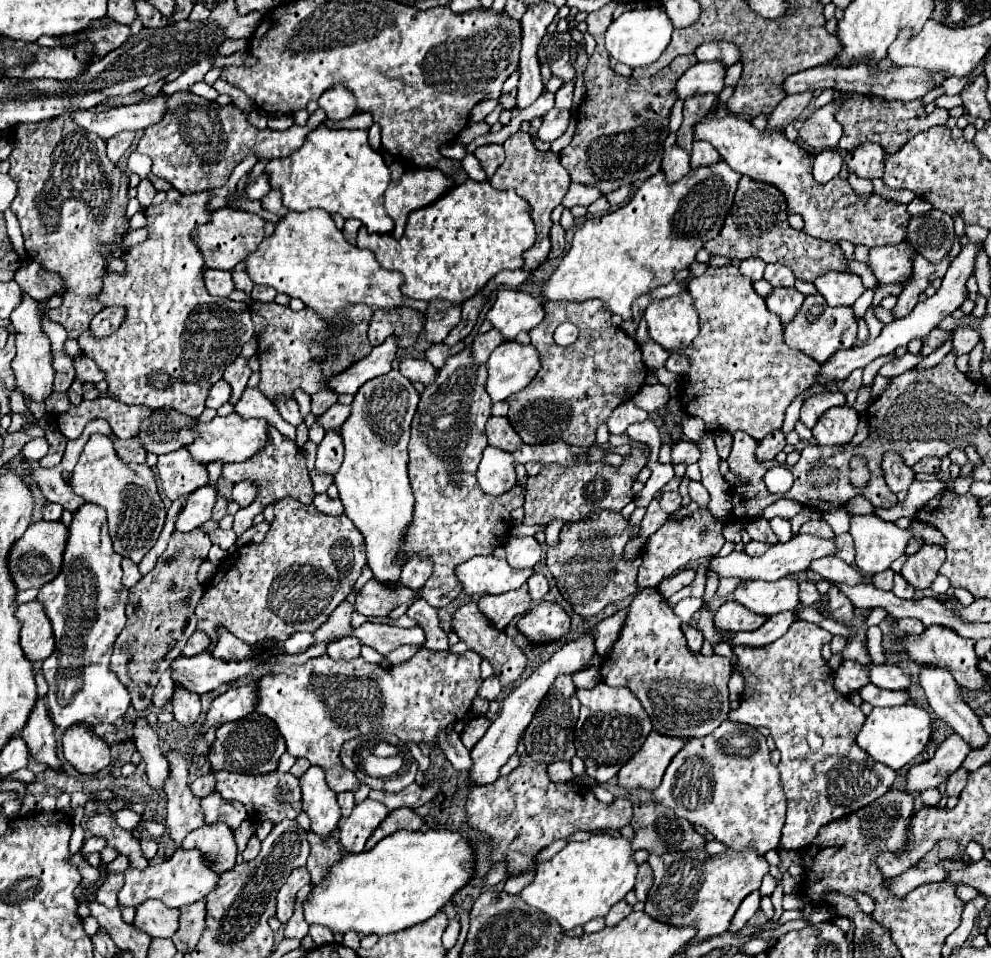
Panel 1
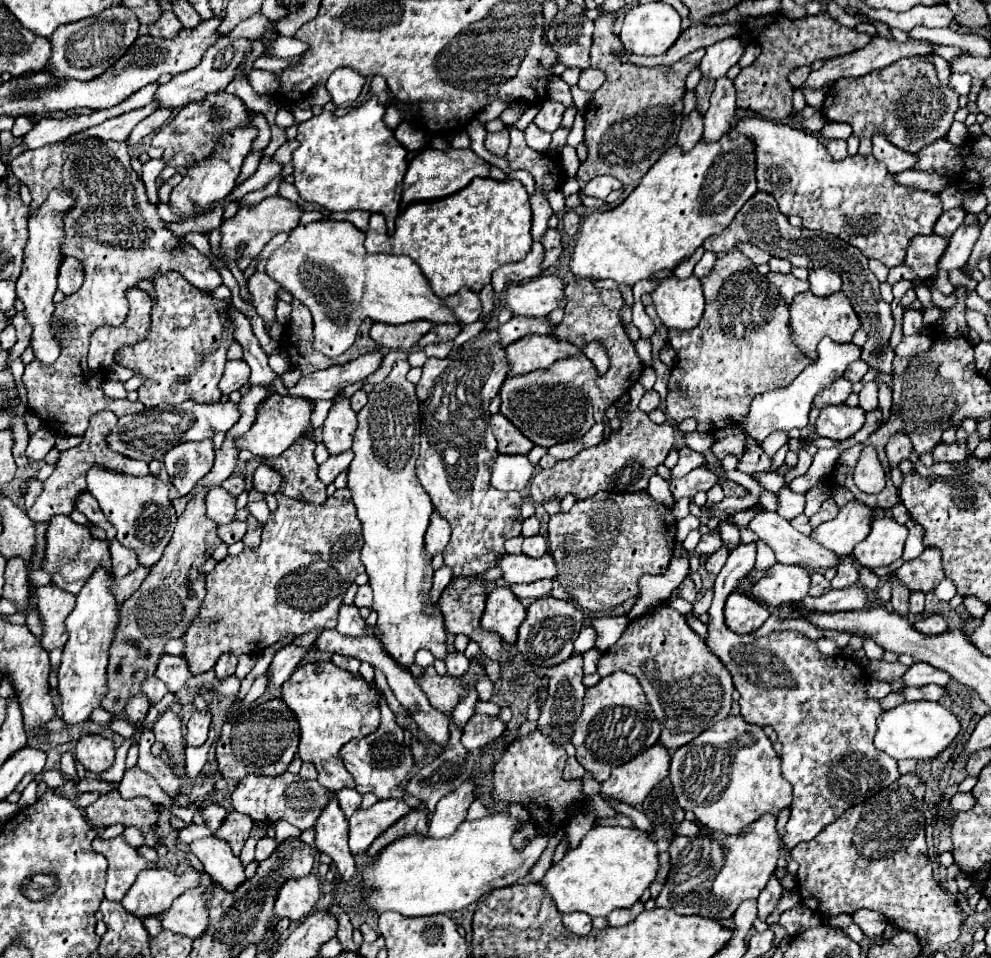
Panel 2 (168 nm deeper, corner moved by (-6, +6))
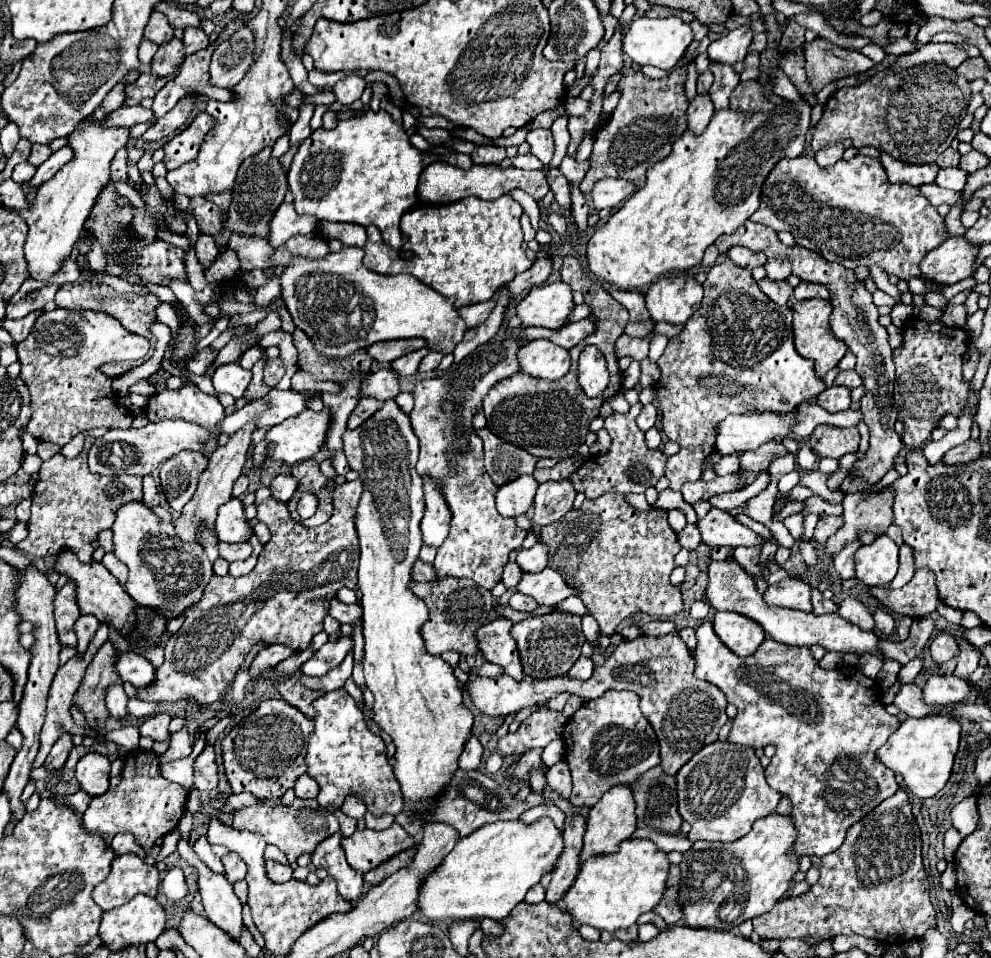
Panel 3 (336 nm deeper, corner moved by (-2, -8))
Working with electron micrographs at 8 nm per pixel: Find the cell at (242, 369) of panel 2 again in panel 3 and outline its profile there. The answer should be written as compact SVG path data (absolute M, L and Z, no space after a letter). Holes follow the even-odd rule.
M236 362L220 366L212 376L212 384L214 384L216 392L224 392L224 394L230 394L234 398L242 398L250 380L252 380L252 372L244 370Z

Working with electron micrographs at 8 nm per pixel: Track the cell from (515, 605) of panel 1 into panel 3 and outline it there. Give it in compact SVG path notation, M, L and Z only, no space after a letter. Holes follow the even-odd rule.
M496 618L488 622L486 626L478 628L476 638L478 638L478 646L486 662L498 664L502 666L504 674L512 676L514 680L522 680L524 678L522 664L520 664L516 642L510 636L510 628L512 628L510 620Z

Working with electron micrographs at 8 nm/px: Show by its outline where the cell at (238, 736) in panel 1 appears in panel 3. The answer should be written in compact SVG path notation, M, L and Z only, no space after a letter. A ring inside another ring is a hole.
M284 700L260 702L260 706L236 724L222 740L222 758L232 792L250 792L260 800L282 798L286 790L294 788L298 776L306 772L304 756L312 726L314 722L304 718L300 710L292 708Z

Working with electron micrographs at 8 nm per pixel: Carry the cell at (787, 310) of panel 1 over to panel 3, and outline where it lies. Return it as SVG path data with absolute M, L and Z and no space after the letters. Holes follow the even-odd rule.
M762 278L758 282L758 286L772 302L776 302L780 306L784 306L788 302L788 298L792 296L792 286L786 280L776 282L776 280L770 280L770 278Z

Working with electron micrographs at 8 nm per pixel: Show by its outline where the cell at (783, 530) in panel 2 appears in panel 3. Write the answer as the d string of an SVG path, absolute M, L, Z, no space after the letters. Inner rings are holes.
M712 508L704 518L696 522L702 542L706 546L758 546L762 538L732 518L728 512Z

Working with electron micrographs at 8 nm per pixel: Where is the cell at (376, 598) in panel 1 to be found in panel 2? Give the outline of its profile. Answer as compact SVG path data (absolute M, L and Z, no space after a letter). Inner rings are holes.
M368 584L358 588L358 592L356 592L356 598L354 598L354 604L356 604L358 608L362 608L362 606L368 606L368 608L372 608L372 588L370 588Z

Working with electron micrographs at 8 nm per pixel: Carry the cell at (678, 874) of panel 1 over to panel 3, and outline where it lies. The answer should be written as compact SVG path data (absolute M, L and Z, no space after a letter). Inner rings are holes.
M770 814L754 822L746 838L732 844L696 842L684 854L680 864L682 888L680 904L688 926L732 930L744 920L768 912L790 890L794 874L800 870L798 858L792 858L796 826L792 816Z

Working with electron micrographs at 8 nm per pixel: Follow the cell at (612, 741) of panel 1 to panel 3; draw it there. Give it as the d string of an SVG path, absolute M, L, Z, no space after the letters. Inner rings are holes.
M610 690L596 700L584 702L582 708L564 726L562 738L564 738L564 744L566 744L566 762L570 764L572 780L574 780L574 790L568 798L572 804L592 808L612 786L632 784L640 774L644 774L646 770L660 764L658 738L656 738L650 722L642 716L638 702L640 702L640 698L634 692Z

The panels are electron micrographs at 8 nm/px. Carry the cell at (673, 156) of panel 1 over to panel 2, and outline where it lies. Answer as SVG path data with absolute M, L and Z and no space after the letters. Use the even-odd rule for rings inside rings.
M694 110L688 118L682 120L682 128L680 128L680 136L678 136L678 146L682 148L682 152L688 152L692 150L698 140L702 138L702 116Z

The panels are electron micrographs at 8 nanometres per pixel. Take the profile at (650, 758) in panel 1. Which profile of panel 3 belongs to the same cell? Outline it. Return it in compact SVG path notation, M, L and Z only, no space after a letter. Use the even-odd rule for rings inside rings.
M614 786L600 798L600 802L588 812L586 822L586 834L584 834L584 848L580 852L580 864L584 864L588 858L602 856L602 854L614 854L620 846L620 842L628 840L636 830L636 814L634 814L634 798L630 786Z

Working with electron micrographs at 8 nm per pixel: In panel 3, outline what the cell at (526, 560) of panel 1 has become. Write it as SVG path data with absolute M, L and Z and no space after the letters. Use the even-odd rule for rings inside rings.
M538 540L530 550L520 550L516 562L524 572L540 572L546 568L548 562L548 546Z

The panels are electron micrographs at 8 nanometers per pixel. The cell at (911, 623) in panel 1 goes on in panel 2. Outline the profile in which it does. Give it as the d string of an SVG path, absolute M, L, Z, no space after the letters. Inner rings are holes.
M922 614L914 620L914 628L920 630L922 634L928 634L928 636L934 636L934 634L942 634L948 630L948 624L946 620L940 616L940 614L932 614L928 618L924 618Z

